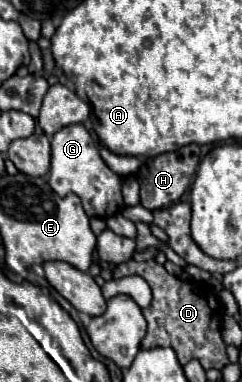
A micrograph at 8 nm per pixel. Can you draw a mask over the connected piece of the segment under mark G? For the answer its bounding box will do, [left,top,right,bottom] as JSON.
[48,123,122,219]

